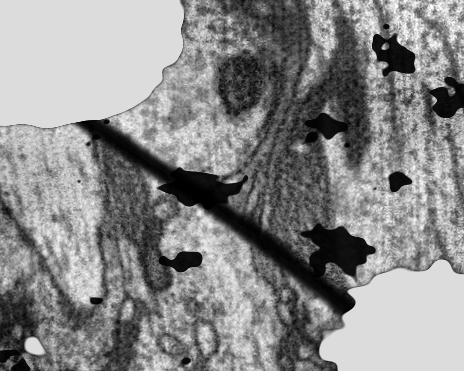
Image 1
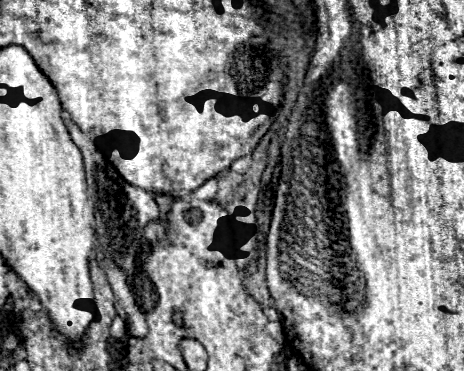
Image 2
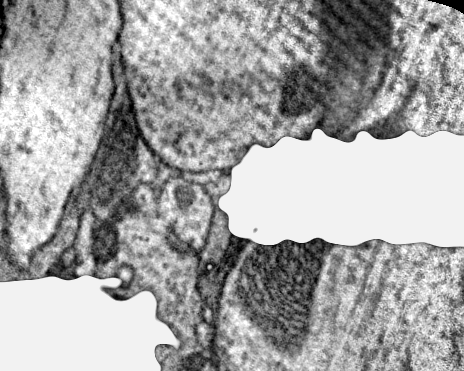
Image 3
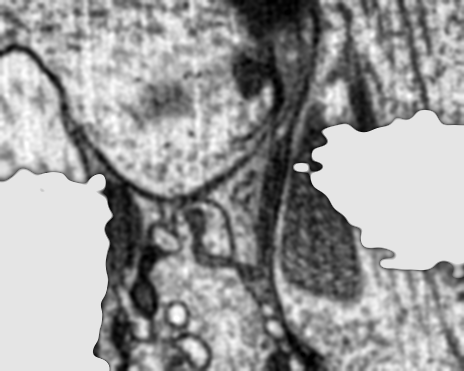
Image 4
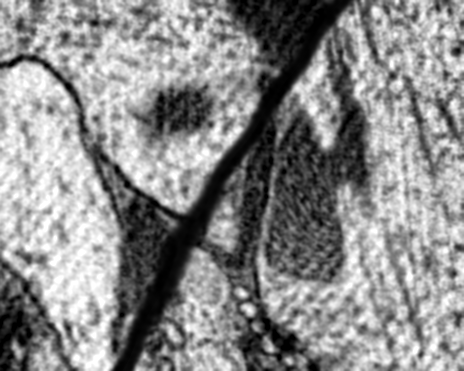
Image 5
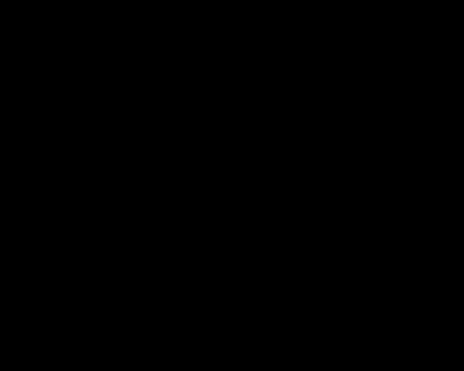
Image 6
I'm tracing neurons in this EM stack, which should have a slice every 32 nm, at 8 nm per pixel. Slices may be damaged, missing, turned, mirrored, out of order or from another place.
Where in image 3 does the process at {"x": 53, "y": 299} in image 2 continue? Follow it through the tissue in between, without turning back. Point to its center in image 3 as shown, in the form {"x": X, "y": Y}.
{"x": 62, "y": 19}

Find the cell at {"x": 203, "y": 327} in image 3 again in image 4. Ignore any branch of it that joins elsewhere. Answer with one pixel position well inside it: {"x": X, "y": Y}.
{"x": 275, "y": 328}

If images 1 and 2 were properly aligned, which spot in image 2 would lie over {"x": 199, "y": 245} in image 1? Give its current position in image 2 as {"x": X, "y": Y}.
{"x": 188, "y": 264}

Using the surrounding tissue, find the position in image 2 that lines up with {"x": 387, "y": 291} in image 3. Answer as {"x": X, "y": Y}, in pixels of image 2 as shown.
{"x": 418, "y": 209}

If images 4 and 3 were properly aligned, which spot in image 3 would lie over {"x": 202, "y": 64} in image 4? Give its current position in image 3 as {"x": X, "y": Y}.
{"x": 261, "y": 64}

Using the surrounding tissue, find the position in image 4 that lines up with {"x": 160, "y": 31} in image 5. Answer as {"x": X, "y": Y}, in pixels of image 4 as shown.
{"x": 141, "y": 18}

